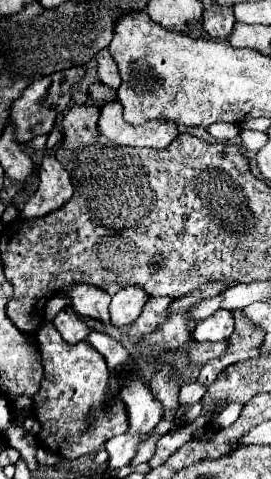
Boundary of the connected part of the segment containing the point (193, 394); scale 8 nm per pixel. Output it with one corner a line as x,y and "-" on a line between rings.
188,383
188,385
184,385
184,387
180,389
178,401
180,401
180,403
198,403
204,393
206,393
206,391
204,391
202,385
198,385
198,383

